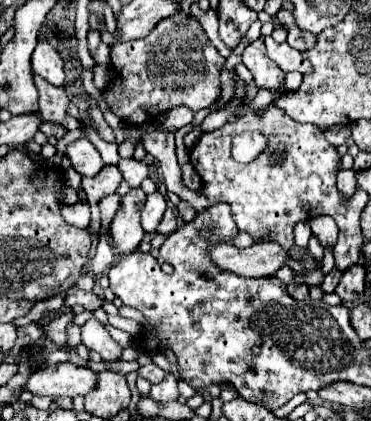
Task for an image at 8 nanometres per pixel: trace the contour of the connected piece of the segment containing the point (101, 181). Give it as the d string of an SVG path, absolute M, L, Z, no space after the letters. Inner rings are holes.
M105 165L105 169L95 177L83 177L83 191L87 193L89 203L99 203L109 193L115 193L123 175L117 165Z

